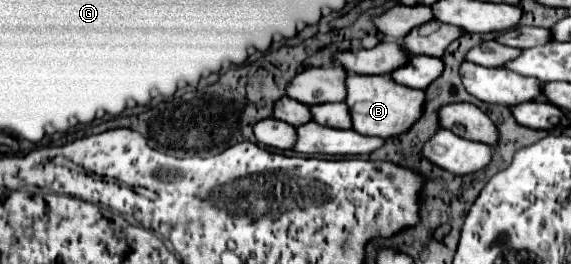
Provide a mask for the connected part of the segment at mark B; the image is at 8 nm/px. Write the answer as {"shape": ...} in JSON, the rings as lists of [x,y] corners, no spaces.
{"shape":[[[349,74],[345,80],[345,86],[347,86],[345,104],[349,106],[349,112],[351,112],[353,130],[363,136],[389,138],[389,136],[401,134],[405,132],[405,128],[409,128],[409,124],[413,124],[413,120],[417,120],[417,116],[421,116],[425,92],[405,88],[401,84],[393,84],[389,80],[389,74],[383,74],[383,76]]]}

